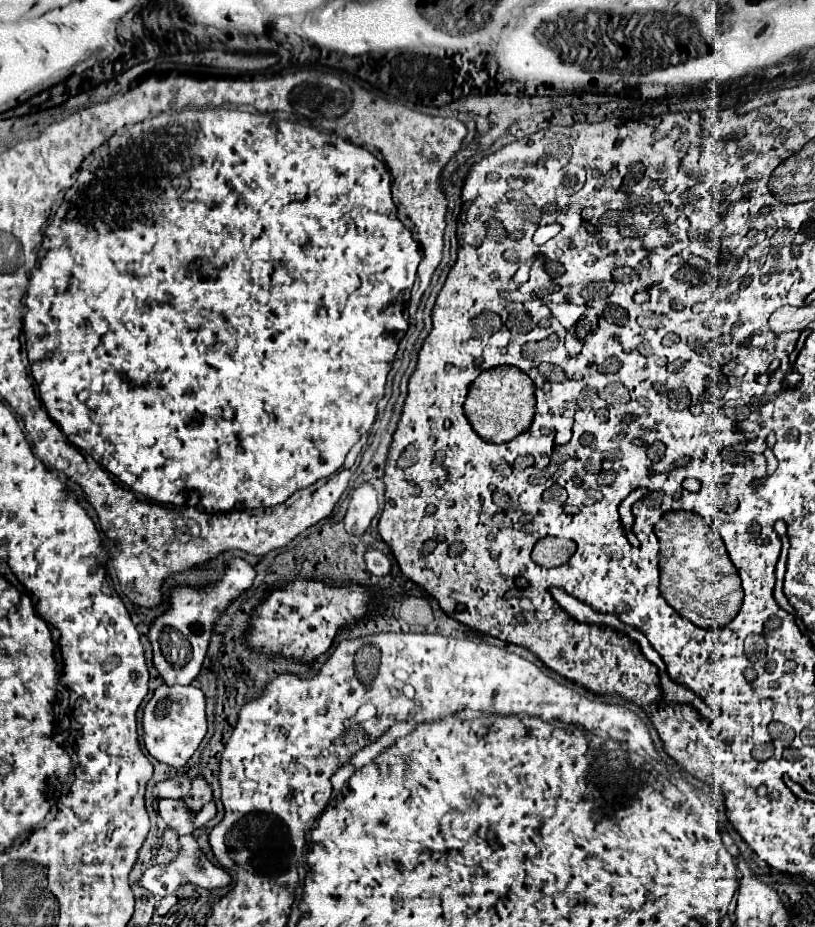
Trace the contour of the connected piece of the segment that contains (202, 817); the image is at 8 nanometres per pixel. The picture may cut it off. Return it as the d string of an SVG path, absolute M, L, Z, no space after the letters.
M211 801L211 803L207 803L199 813L197 813L197 817L195 817L195 823L191 825L191 831L189 833L193 833L193 829L199 829L199 827L205 827L213 817L217 815L217 807L215 807L215 803Z

